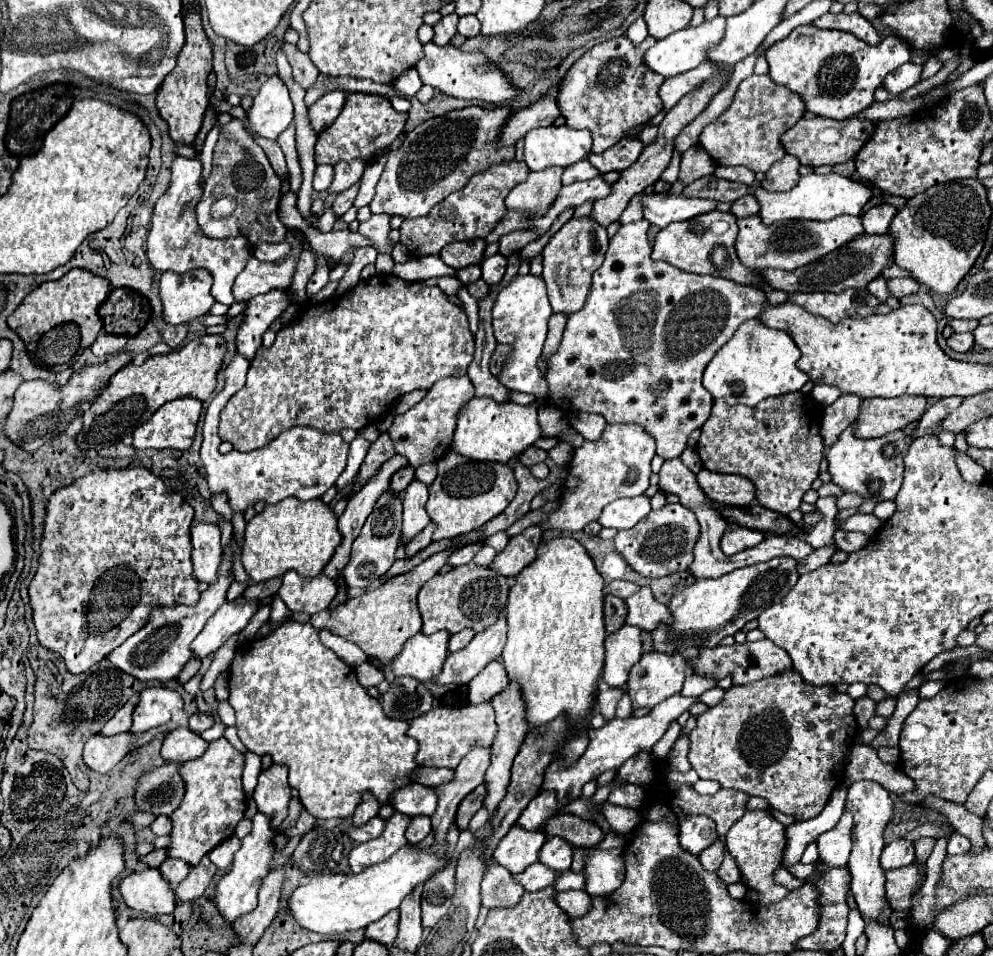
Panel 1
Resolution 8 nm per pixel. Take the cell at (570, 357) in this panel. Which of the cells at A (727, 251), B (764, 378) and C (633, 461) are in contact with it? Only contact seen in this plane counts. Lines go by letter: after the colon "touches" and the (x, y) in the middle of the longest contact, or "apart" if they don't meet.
A: touches (695, 273)
B: touches (716, 353)
C: touches (643, 430)

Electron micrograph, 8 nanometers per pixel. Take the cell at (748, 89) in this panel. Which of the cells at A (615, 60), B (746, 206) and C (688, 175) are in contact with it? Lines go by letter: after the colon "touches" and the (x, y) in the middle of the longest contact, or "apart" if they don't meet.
A: apart
B: apart
C: touches (707, 153)

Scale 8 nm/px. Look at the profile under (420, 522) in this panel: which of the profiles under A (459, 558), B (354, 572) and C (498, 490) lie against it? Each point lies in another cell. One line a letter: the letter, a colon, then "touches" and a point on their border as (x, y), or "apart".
A: apart
B: touches (401, 520)
C: touches (426, 502)

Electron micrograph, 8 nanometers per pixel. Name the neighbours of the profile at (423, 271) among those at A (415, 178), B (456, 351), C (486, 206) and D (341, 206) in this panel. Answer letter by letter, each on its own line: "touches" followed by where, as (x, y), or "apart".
A: apart
B: touches (407, 279)
C: touches (425, 255)
D: apart

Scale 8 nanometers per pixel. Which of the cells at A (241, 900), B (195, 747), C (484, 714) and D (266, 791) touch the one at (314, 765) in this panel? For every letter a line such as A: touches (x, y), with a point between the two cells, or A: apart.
A: touches (301, 802)
B: apart
C: touches (417, 744)
D: touches (287, 772)

